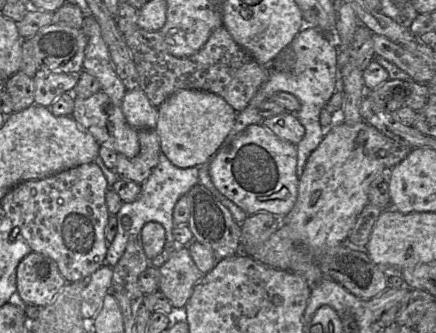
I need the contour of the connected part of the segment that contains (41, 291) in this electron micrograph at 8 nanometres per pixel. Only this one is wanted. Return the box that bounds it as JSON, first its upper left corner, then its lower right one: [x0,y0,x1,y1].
[17,251,66,307]

